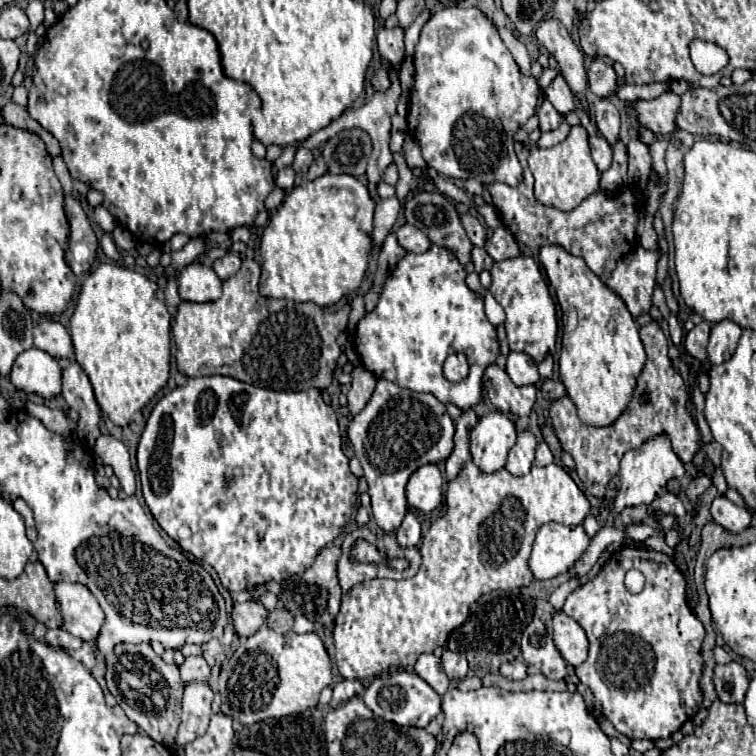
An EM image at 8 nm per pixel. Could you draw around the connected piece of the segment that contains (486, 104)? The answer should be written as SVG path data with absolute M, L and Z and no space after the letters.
M442 7L422 27L414 51L414 89L410 95L408 127L418 139L428 167L456 179L478 179L480 183L502 181L508 185L518 185L522 179L522 167L514 153L512 135L536 113L538 99L540 87L536 79L520 73L512 53L480 9Z

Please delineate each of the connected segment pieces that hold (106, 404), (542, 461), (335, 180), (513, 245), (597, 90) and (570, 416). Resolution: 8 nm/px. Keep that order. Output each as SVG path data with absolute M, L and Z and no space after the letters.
M100 263L90 271L82 283L76 299L76 309L70 319L70 335L78 365L92 381L96 401L102 413L114 423L124 427L132 421L132 415L140 411L168 381L170 373L170 313L166 311L166 299L162 289L148 277L134 269L126 269L112 263Z
M542 441L542 443L538 445L538 449L536 449L534 465L536 465L536 467L544 467L544 465L550 465L552 461L554 461L554 457L552 457L552 453L550 453L550 447L548 447L546 441Z
M322 175L314 181L308 181L308 183L302 183L302 185L296 185L292 191L286 193L282 205L270 215L270 223L266 225L264 233L262 233L262 241L260 241L260 265L262 265L262 275L260 275L260 295L262 297L282 297L282 299L292 299L292 301L300 301L300 303L306 303L306 301L312 301L320 307L326 307L326 305L334 305L338 303L344 295L356 291L362 283L362 277L366 273L366 267L368 267L368 257L370 257L370 251L372 251L372 215L374 215L374 199L370 197L368 189L364 183L360 183L356 177L350 177L350 175Z
M498 227L496 231L492 231L490 237L486 239L484 249L494 261L504 261L504 259L520 255L518 243L516 243L514 235L506 227Z
M592 61L588 71L588 83L594 95L598 97L610 97L618 91L618 75L612 65L604 61Z
M656 321L644 325L640 329L640 339L642 339L644 349L646 349L646 363L644 363L644 369L638 377L632 401L628 403L624 413L612 425L608 425L608 427L584 425L578 419L576 405L568 397L554 401L550 407L550 419L554 425L554 433L562 443L562 449L574 457L580 481L584 483L588 493L592 493L598 499L604 497L608 481L618 473L622 455L628 449L636 449L644 441L650 441L652 437L658 437L658 435L668 435L668 439L672 443L672 451L684 463L690 463L692 457L700 449L704 449L704 453L712 461L712 465L720 467L722 449L714 441L710 441L710 443L702 441L700 429L686 409L686 401L688 401L686 385L684 385L680 373L672 367L672 363L668 359L668 339L662 333L660 325Z

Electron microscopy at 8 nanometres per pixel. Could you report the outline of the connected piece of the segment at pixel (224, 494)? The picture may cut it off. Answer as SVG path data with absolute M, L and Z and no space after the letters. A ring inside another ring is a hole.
M196 377L188 379L184 387L176 387L164 397L158 399L154 405L146 427L140 435L138 449L136 449L136 461L138 461L138 473L142 481L142 495L144 501L158 521L158 525L188 553L192 553L196 559L202 559L208 563L216 573L220 583L228 591L244 591L250 585L256 583L268 583L268 581L282 581L290 575L304 573L312 563L316 553L332 543L348 525L354 513L356 505L356 493L358 493L358 479L352 475L348 467L348 459L342 453L342 437L338 429L338 419L332 409L332 405L326 405L322 399L320 389L306 389L306 391L272 391L272 389L260 389L248 383L242 383L232 377ZM182 527L192 527L192 541L182 533Z

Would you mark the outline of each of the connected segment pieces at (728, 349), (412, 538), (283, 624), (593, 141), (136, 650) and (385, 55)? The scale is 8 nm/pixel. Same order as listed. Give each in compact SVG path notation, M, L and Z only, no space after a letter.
M724 319L724 321L716 323L712 327L712 333L710 333L708 363L710 365L720 365L720 363L728 361L728 357L732 357L732 353L736 351L740 335L742 335L742 329L734 321Z
M408 509L402 525L396 529L396 537L400 547L414 547L420 543L420 521L412 509Z
M276 607L274 611L270 611L268 621L266 621L266 625L274 629L276 633L288 633L292 629L292 623L294 623L294 617L282 607Z
M592 135L590 137L590 151L592 151L592 159L594 159L596 167L600 171L606 171L612 163L612 147L608 145L608 141L602 135Z
M118 643L106 657L106 685L126 717L134 721L148 737L162 745L174 745L180 723L180 701L184 683L178 667L162 661L148 643Z
M382 27L376 35L376 47L382 61L390 63L402 63L404 59L404 29L402 27Z

